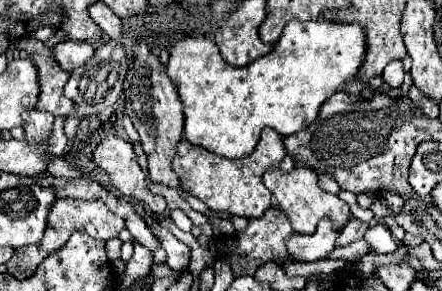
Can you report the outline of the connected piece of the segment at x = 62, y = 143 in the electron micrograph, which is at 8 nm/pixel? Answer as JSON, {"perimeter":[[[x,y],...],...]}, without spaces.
{"perimeter":[[[61,116],[55,117],[52,135],[48,141],[49,153],[58,157],[63,157],[63,152],[65,151],[68,142],[63,129],[64,121],[65,119]]]}

